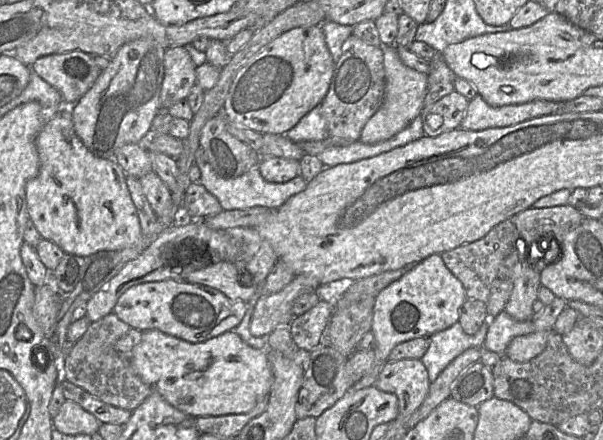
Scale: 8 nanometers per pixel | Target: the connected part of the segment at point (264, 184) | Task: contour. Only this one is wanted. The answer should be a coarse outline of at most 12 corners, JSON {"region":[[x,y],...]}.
{"region":[[201,146],[198,181],[224,210],[275,209],[305,190],[298,175],[266,181],[258,166],[223,178]]}

